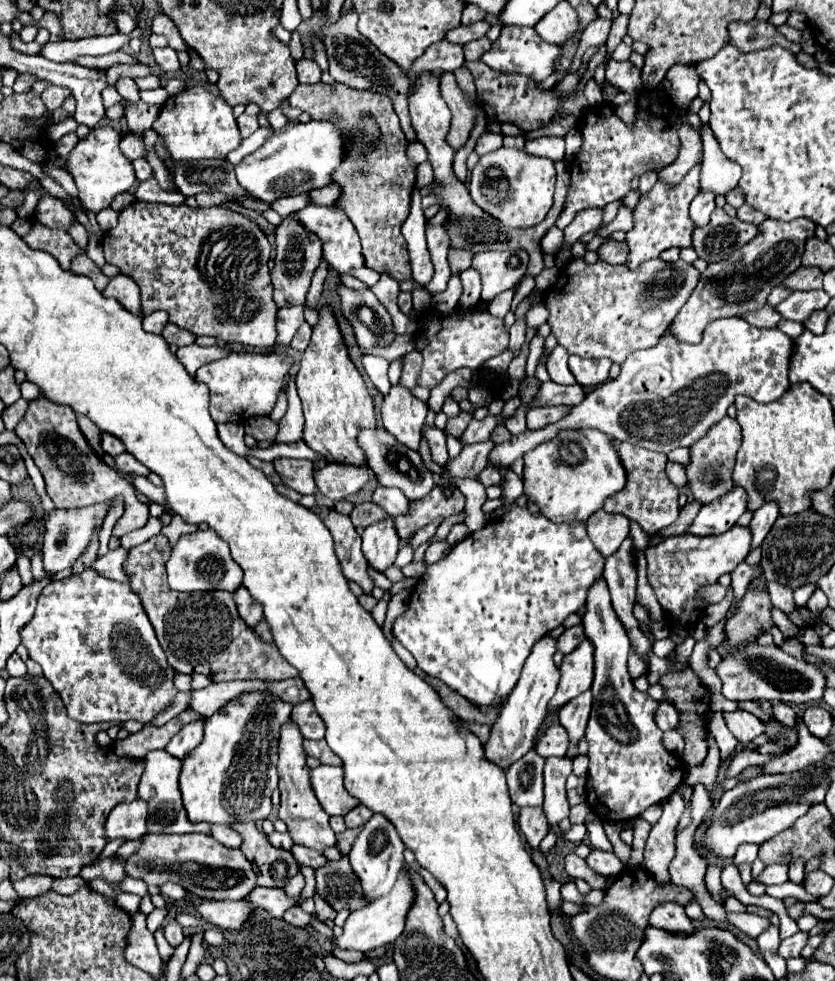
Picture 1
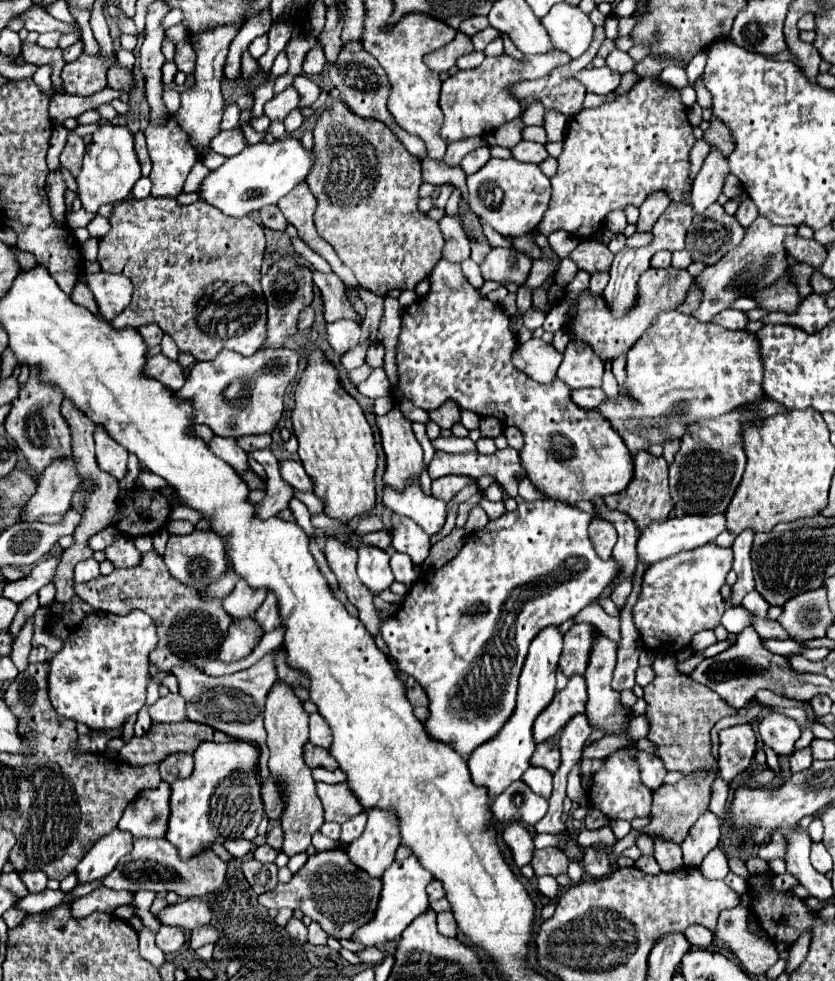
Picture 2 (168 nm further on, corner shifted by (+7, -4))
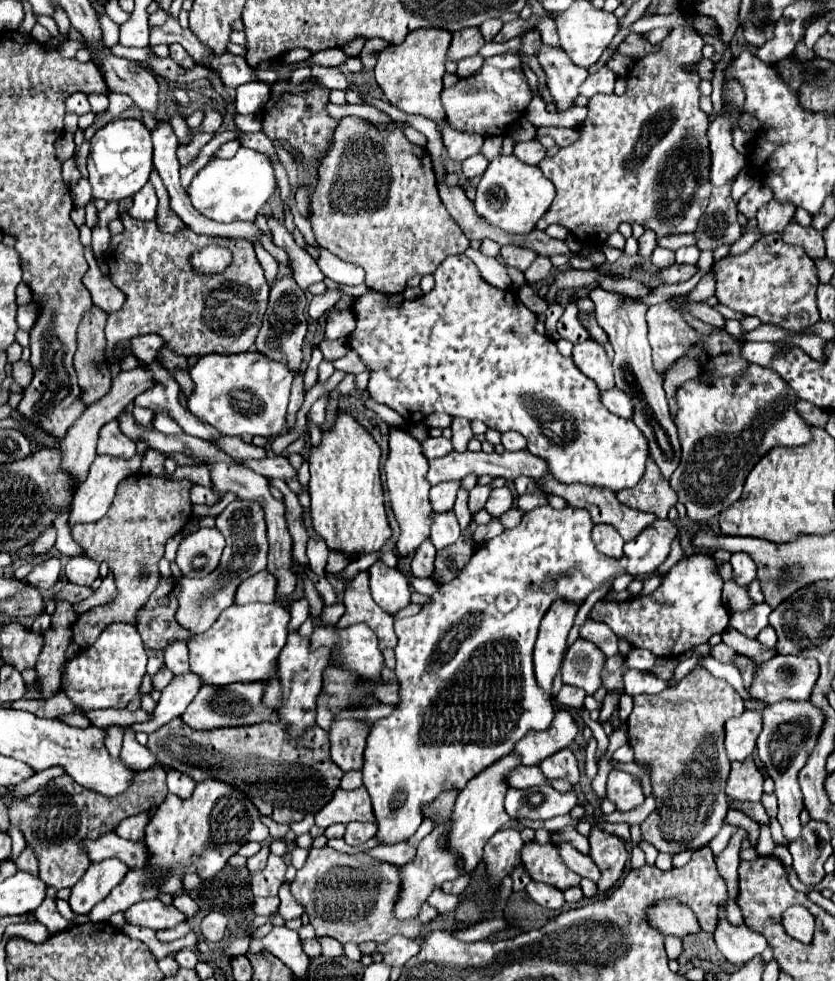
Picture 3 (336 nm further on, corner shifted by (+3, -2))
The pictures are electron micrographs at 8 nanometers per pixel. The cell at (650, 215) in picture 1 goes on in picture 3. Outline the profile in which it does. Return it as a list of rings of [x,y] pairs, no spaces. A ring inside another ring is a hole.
[[[593,287],[589,291],[589,299],[597,305],[597,321],[603,327],[603,331],[609,337],[609,343],[615,349],[613,357],[613,369],[615,369],[615,383],[621,391],[625,391],[633,401],[633,421],[635,425],[645,433],[649,439],[649,451],[653,461],[659,465],[665,479],[671,479],[673,471],[677,469],[677,463],[681,459],[681,445],[677,439],[677,427],[671,419],[669,403],[663,391],[663,377],[653,371],[651,361],[651,347],[647,341],[647,321],[645,321],[645,305],[637,305],[633,299],[623,301],[621,295],[603,291],[599,287]]]

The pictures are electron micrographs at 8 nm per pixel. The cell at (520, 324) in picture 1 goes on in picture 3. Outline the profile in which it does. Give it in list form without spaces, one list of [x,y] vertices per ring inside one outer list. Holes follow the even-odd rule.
[[[537,257],[533,263],[531,263],[531,267],[525,271],[525,279],[527,279],[527,283],[537,283],[537,281],[543,281],[547,275],[549,275],[549,271],[551,271],[551,261],[547,259],[547,257]]]

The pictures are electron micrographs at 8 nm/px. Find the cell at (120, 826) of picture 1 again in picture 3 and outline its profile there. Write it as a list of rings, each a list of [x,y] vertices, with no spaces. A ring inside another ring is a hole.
[[[105,859],[101,863],[93,863],[71,889],[69,905],[73,913],[87,915],[93,909],[93,905],[103,901],[113,891],[113,887],[121,883],[127,871],[129,867],[117,859]]]

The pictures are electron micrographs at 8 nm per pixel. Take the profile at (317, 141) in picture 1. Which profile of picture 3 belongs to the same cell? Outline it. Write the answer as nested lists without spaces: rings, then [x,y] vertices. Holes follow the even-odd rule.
[[[239,147],[237,155],[231,159],[211,159],[187,187],[187,195],[193,207],[209,219],[215,221],[251,221],[267,203],[267,199],[277,189],[273,163],[263,155],[247,147]]]

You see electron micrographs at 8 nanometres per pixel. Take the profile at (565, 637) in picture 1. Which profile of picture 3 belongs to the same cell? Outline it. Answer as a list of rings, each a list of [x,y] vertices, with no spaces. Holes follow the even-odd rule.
[[[577,639],[567,651],[563,663],[563,683],[575,685],[587,691],[587,695],[595,695],[601,687],[601,669],[605,663],[605,655],[593,647],[591,641]]]

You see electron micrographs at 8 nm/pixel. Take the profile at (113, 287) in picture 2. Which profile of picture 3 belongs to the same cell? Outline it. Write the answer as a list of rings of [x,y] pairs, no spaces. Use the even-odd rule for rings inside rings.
[[[84,247],[84,256],[89,265],[89,271],[85,273],[85,287],[91,293],[91,301],[95,307],[101,307],[107,313],[119,311],[125,303],[125,295],[109,281],[109,277],[105,277],[97,265],[97,259],[91,247]]]

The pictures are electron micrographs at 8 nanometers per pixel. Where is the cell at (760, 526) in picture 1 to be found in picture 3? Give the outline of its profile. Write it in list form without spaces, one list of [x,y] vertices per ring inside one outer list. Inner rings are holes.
[[[733,553],[729,563],[731,563],[731,567],[733,567],[733,581],[735,581],[739,587],[747,587],[747,585],[755,579],[757,567],[755,567],[753,559],[749,559],[749,555]]]

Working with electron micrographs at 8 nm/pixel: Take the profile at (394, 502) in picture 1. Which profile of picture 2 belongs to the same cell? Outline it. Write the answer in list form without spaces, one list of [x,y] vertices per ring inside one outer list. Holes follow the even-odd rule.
[[[393,513],[391,515],[393,525],[393,547],[399,553],[405,553],[411,557],[413,563],[423,563],[429,553],[429,535],[409,517]]]

